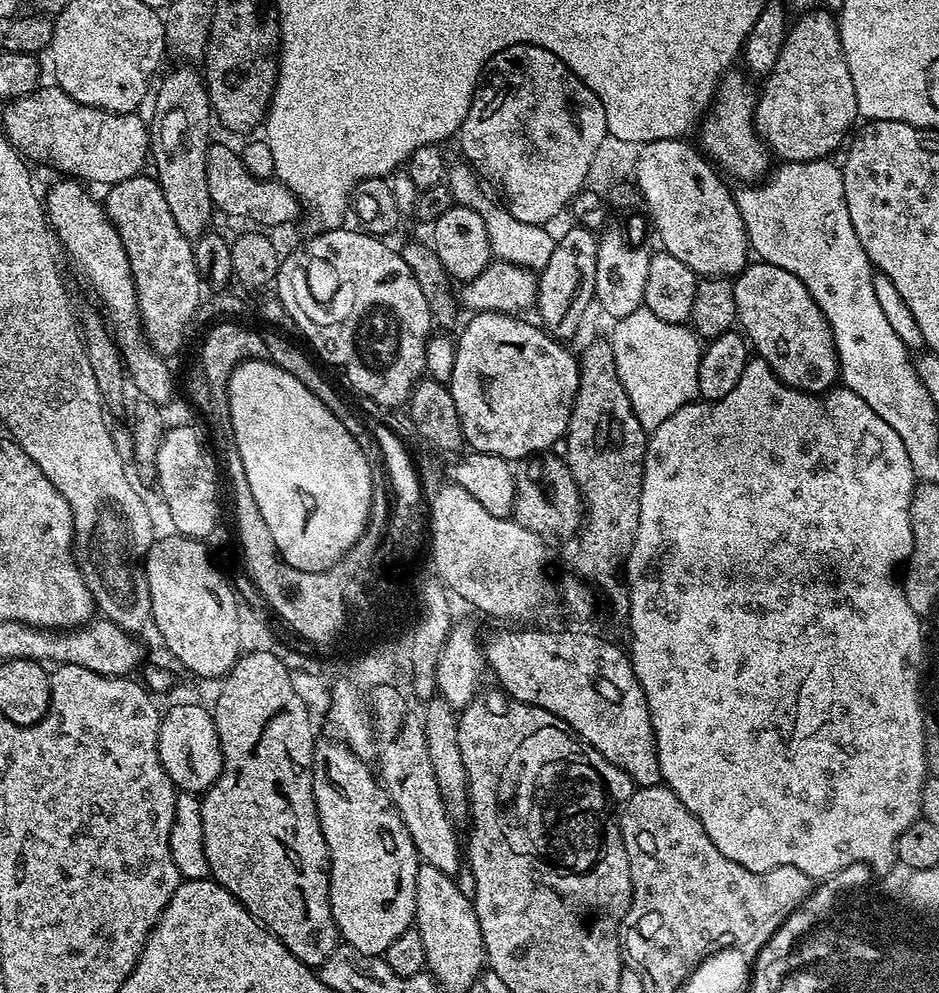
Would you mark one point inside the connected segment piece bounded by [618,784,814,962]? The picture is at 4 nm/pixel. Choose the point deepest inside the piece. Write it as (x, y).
(701, 899)

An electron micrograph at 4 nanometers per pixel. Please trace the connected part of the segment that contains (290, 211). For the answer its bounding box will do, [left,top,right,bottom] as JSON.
[206,143,302,229]

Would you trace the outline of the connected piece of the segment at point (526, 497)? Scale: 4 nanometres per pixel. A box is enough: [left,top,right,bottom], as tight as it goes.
[515,454,582,538]

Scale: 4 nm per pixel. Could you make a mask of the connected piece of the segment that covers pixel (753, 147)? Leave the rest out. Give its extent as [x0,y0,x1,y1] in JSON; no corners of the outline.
[698,71,774,182]

